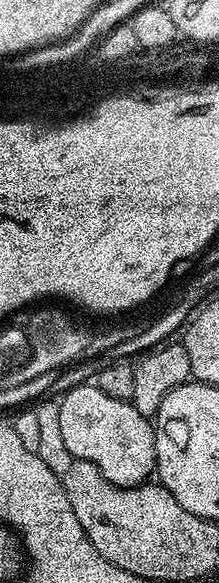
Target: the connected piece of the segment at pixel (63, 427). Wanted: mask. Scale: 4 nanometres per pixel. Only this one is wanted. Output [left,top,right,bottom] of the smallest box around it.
[57,385,157,487]

